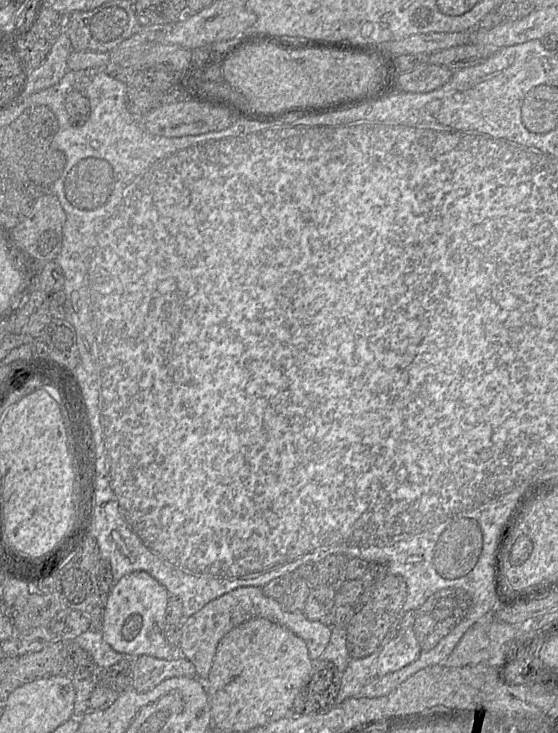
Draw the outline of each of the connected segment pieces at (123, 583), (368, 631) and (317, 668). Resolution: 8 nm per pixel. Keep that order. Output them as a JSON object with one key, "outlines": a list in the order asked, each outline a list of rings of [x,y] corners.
{"outlines":[[[[134,571],[122,576],[104,598],[102,638],[128,658],[142,655],[158,659],[185,658],[180,647],[171,646],[165,638],[167,589],[145,571]]],[[[389,574],[386,578],[384,578],[382,581],[377,582],[376,584],[373,585],[367,585],[362,593],[362,595],[359,597],[359,599],[354,603],[351,604],[353,605],[353,611],[354,615],[349,621],[347,627],[346,627],[346,646],[347,646],[347,651],[349,654],[350,659],[362,659],[364,657],[367,657],[371,653],[374,653],[375,650],[382,644],[386,634],[391,630],[391,629],[397,629],[397,635],[398,635],[398,626],[399,626],[399,621],[401,621],[401,618],[403,616],[403,605],[405,602],[407,596],[407,584],[403,577],[399,575],[393,575]]],[[[326,659],[312,661],[312,668],[300,687],[291,715],[318,715],[327,713],[335,704],[341,687],[342,673]]]]}

